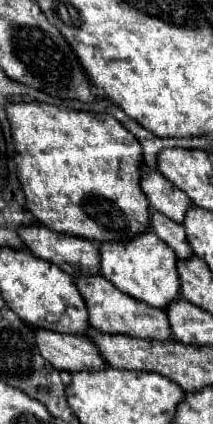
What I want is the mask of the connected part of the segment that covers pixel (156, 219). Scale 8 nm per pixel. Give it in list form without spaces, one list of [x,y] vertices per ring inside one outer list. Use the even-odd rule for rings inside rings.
[[[150,210],[150,228],[160,236],[160,240],[164,240],[176,252],[178,258],[186,260],[192,256],[192,248],[186,242],[182,224],[166,218],[164,214],[160,214],[156,210]]]

